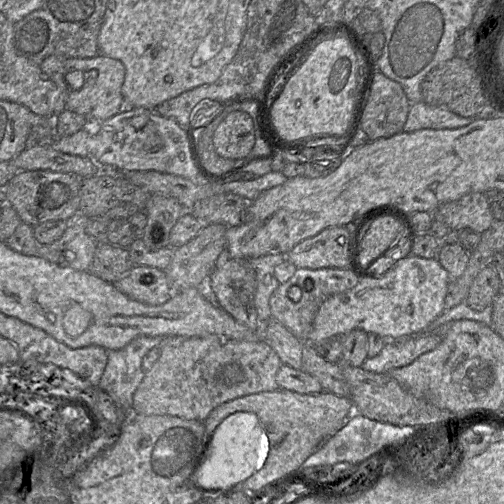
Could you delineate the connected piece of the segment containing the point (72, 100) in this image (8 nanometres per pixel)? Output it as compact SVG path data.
M98 54L90 58L67 58L64 61L64 76L69 71L78 70L84 73L84 85L79 90L73 90L66 83L68 89L68 97L66 109L85 116L90 123L99 123L103 120L109 119L120 113L126 106L125 99L122 95L122 85L125 78L125 67L120 60Z

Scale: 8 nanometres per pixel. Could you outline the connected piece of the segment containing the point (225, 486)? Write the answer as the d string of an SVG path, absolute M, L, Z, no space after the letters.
M236 412L228 416L207 443L203 459L192 473L192 482L207 491L231 491L259 471L266 463L270 442L256 414Z

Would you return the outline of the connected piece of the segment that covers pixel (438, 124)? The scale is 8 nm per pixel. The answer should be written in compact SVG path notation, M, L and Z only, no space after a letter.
M424 101L411 104L402 131L413 132L419 129L444 129L467 126L475 118L461 116L446 106L431 105Z

